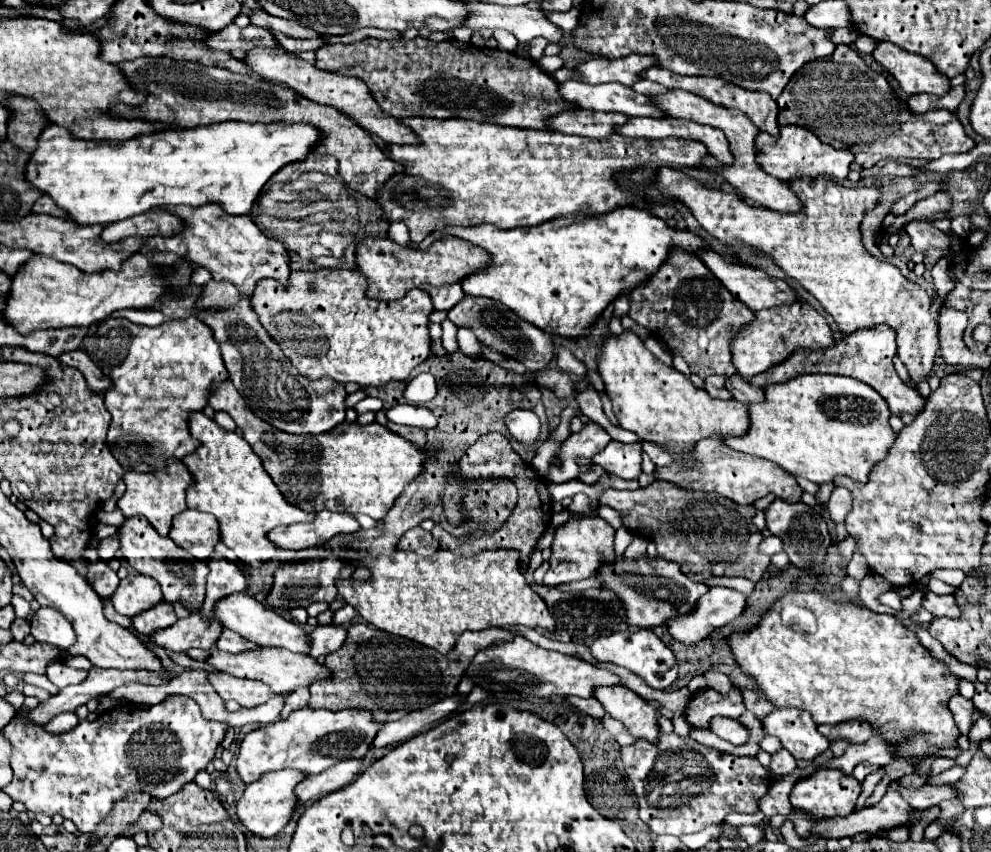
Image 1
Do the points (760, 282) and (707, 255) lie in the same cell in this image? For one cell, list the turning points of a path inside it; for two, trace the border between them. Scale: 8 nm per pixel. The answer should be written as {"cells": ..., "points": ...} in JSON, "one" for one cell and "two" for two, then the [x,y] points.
{"cells":"one","points":[[736,272]]}

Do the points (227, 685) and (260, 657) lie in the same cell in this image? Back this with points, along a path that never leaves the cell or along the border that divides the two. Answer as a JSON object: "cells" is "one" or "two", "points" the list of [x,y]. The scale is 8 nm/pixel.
{"cells":"two","points":[[217,670],[224,673],[229,673],[234,677],[264,681],[265,684],[268,684],[272,688],[272,691],[274,693],[289,694]]}

